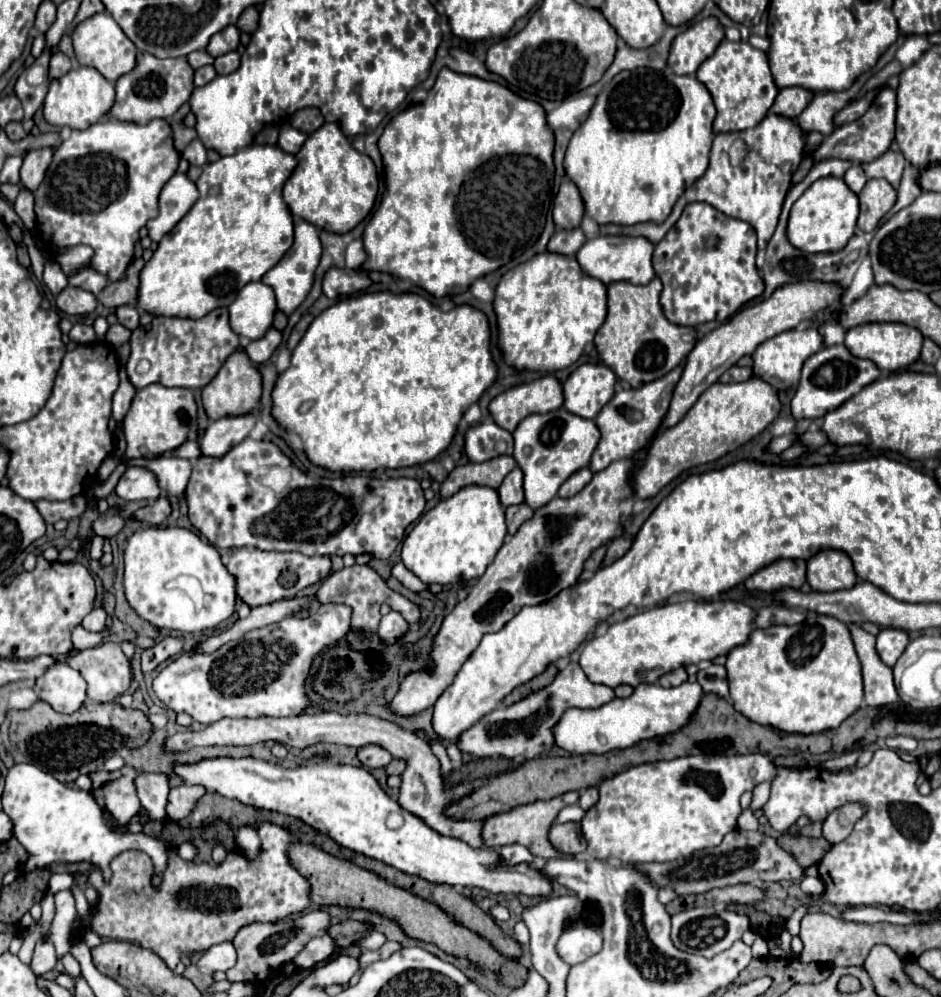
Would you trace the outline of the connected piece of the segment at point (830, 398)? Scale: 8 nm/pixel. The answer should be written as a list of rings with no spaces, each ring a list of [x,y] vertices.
[[[844,345],[824,347],[822,351],[812,355],[802,367],[802,379],[800,379],[796,395],[792,399],[792,417],[796,421],[802,417],[818,419],[824,413],[842,405],[848,397],[852,397],[864,385],[876,381],[880,375],[882,375],[882,371],[878,369],[878,365],[874,361],[850,355],[850,351]]]

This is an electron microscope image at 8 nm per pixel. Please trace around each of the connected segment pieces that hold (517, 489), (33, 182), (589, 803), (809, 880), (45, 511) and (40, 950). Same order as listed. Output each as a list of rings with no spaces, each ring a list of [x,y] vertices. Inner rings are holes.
[[[514,467],[506,475],[506,479],[502,481],[502,485],[498,489],[498,495],[500,495],[500,501],[504,507],[524,503],[524,475],[522,475],[520,467]]]
[[[38,149],[28,151],[24,157],[24,165],[20,169],[20,185],[28,191],[36,191],[44,179],[44,173],[52,161],[54,149]]]
[[[588,787],[588,789],[584,789],[582,793],[580,793],[580,807],[582,809],[590,809],[590,807],[594,807],[596,805],[596,801],[598,801],[598,789],[596,787]]]
[[[804,877],[800,881],[800,889],[806,897],[820,897],[824,893],[824,883],[820,877]]]
[[[76,495],[66,501],[36,501],[36,507],[44,515],[46,523],[56,523],[58,519],[70,521],[88,509],[88,499],[84,495]]]
[[[42,937],[36,943],[36,951],[34,951],[34,957],[32,957],[32,965],[30,967],[34,969],[36,975],[44,975],[44,973],[52,971],[56,963],[58,963],[58,957],[56,957],[54,943],[48,937]]]

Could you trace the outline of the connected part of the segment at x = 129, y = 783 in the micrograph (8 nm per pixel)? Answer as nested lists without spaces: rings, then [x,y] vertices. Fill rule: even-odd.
[[[122,767],[120,771],[106,773],[96,771],[92,777],[92,795],[102,809],[106,809],[118,823],[126,825],[130,817],[140,813],[140,801],[136,799],[134,777],[136,771],[132,767]]]

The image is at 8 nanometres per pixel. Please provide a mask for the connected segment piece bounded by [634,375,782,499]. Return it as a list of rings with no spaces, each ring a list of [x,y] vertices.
[[[756,375],[742,383],[710,385],[678,425],[664,429],[652,441],[644,467],[634,475],[636,495],[640,499],[654,497],[684,471],[712,463],[726,453],[742,447],[744,443],[760,435],[780,415],[780,407],[780,399],[772,385]]]

